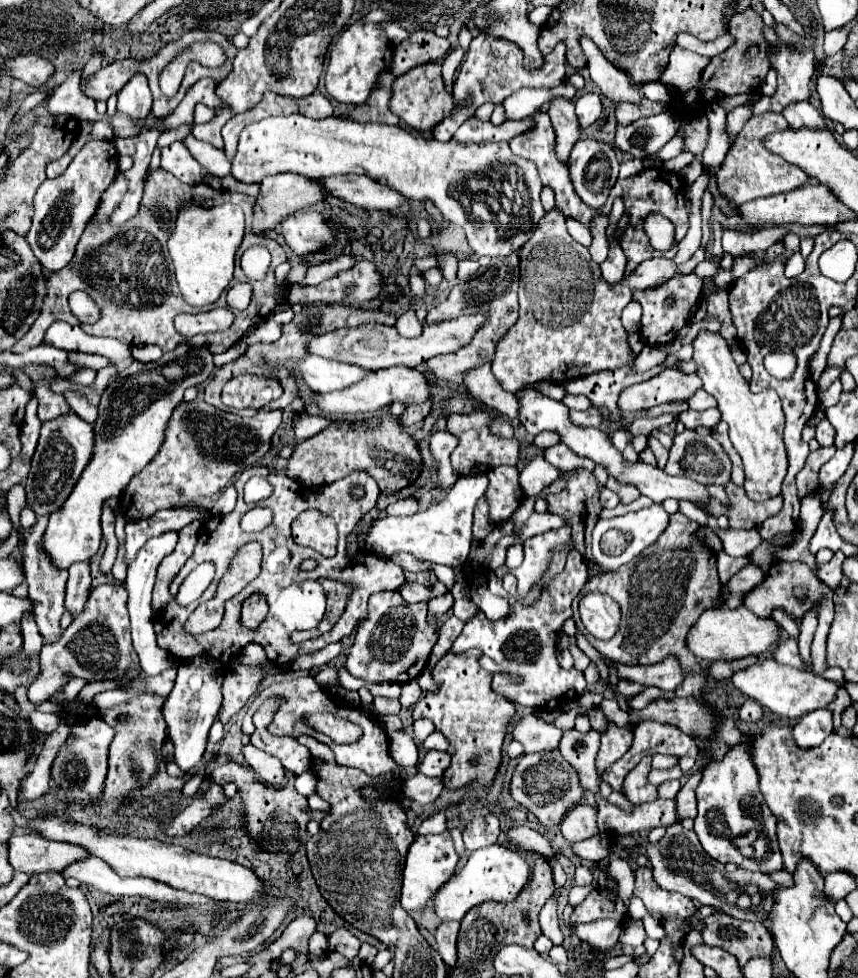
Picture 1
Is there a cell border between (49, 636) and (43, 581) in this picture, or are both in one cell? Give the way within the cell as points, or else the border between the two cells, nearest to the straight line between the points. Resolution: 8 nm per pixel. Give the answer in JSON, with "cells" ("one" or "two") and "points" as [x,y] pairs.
{"cells":"one","points":[[51,632],[57,609]]}

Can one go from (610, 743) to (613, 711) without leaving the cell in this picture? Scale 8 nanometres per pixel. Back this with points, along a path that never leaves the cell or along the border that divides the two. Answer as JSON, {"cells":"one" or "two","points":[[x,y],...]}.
{"cells":"two","points":[[608,719],[612,720],[612,722],[614,722],[614,724],[616,726],[619,726],[620,728],[633,730]]}

